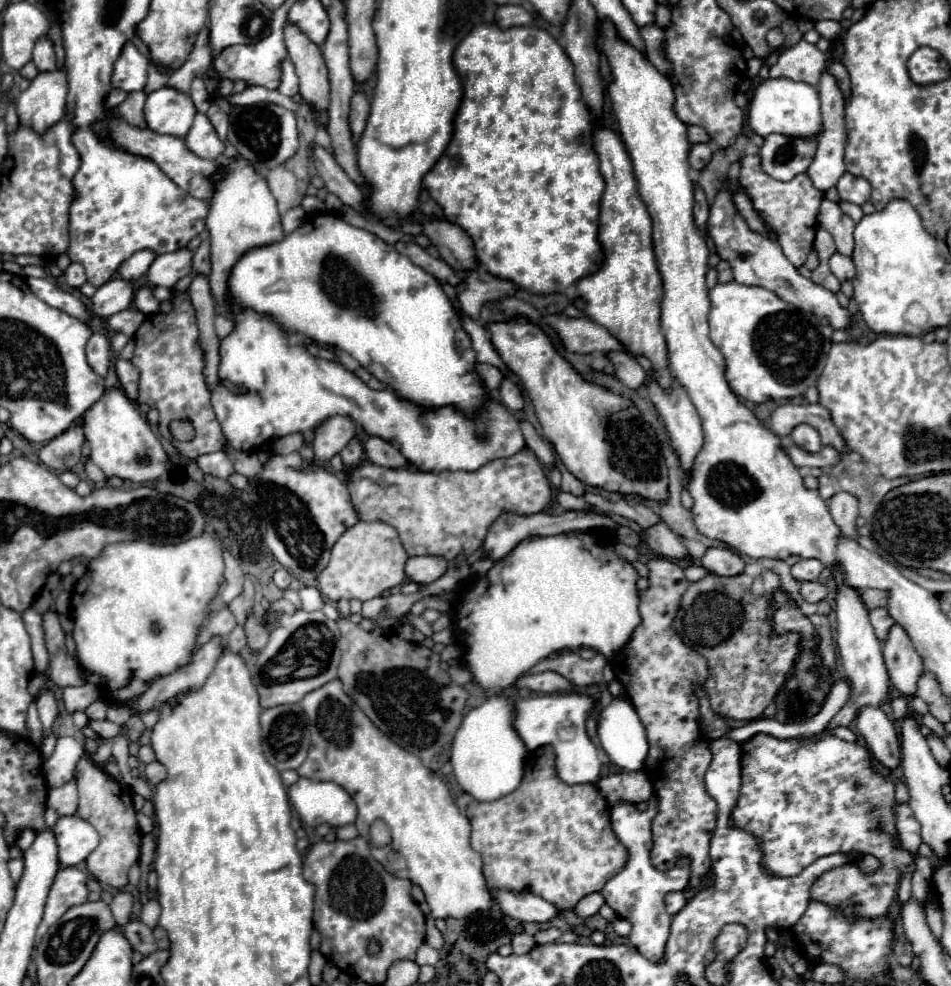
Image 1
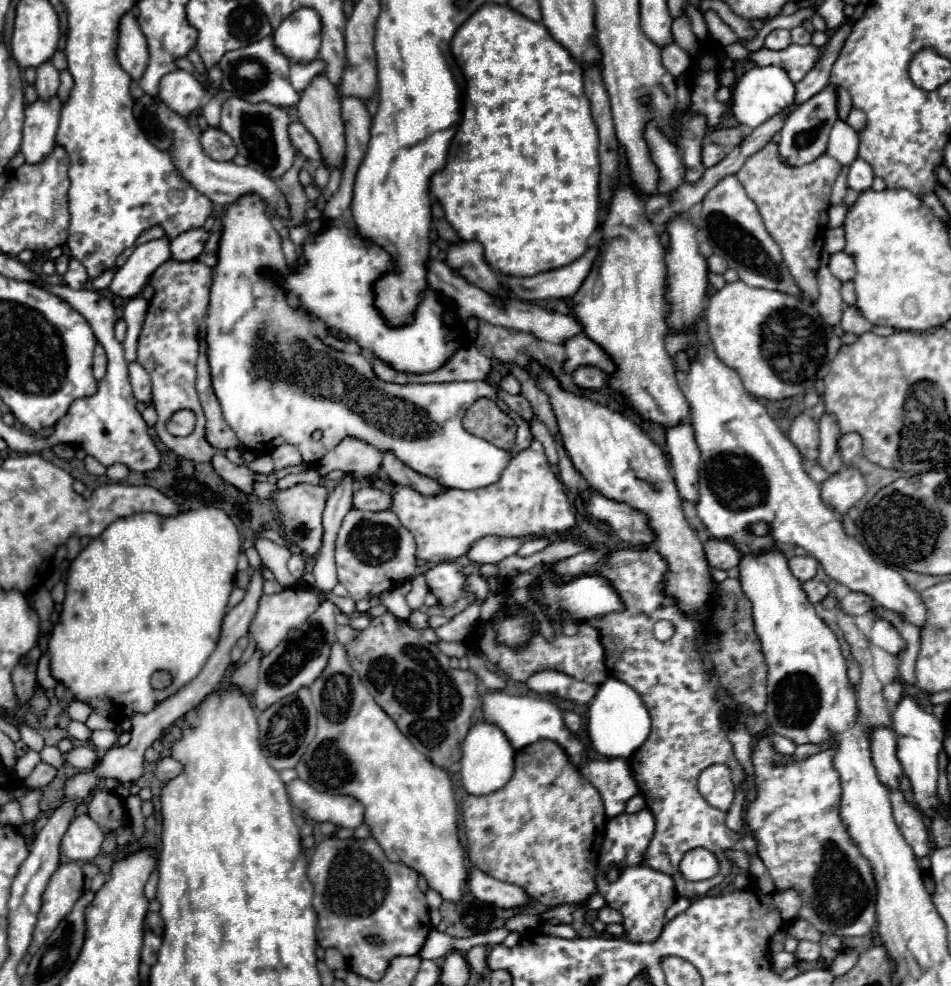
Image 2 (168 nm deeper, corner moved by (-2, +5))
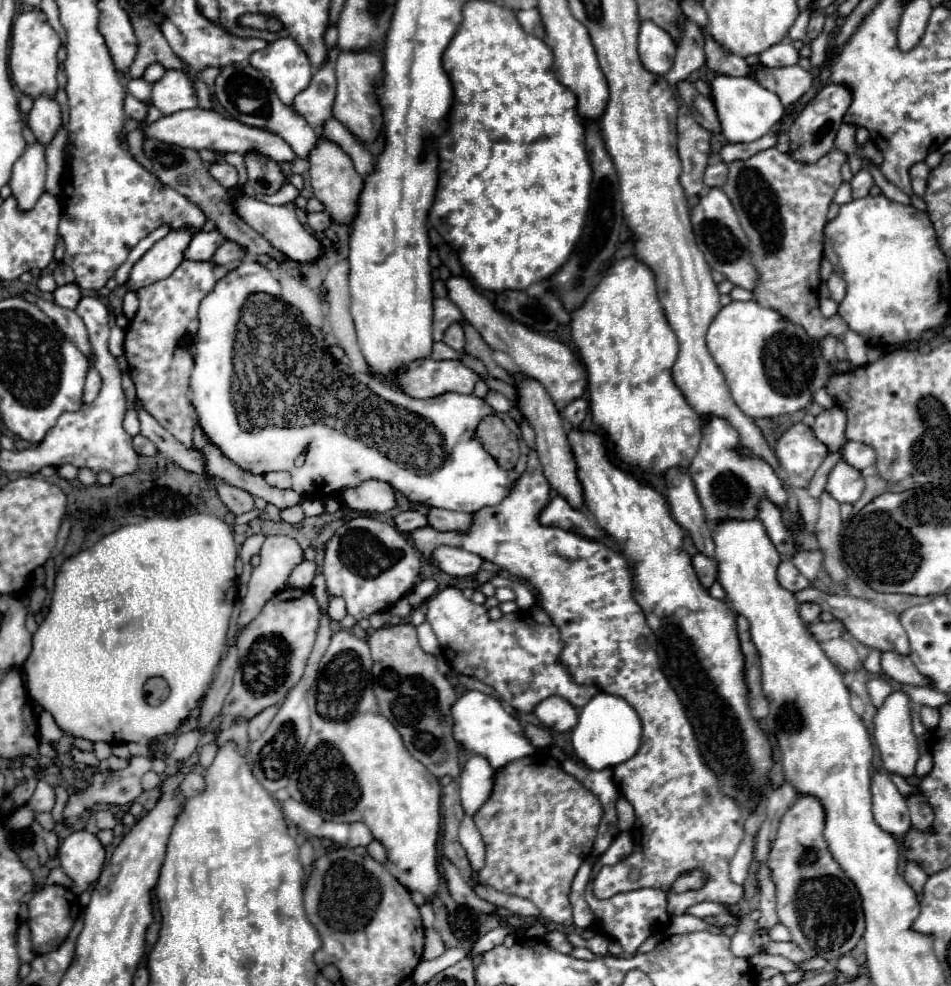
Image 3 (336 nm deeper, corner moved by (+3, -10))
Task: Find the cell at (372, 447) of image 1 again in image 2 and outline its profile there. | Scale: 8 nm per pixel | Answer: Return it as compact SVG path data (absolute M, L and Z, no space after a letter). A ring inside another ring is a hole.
M384 452L384 464L382 464L382 470L390 476L390 480L394 484L400 484L400 486L408 486L416 492L420 492L422 496L438 496L442 494L442 486L414 470L410 470L406 464L402 464L392 452Z

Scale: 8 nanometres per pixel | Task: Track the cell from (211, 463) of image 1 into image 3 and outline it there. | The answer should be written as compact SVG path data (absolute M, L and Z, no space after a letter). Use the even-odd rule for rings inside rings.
M219 481L217 493L219 493L221 501L229 507L229 511L233 511L235 515L241 515L241 513L255 509L255 497L249 495L245 489L239 489L239 487L233 487L233 485Z

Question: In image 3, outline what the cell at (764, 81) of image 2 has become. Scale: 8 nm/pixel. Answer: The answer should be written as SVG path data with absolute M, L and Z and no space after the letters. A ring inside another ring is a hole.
M719 75L711 81L711 99L715 103L723 135L729 143L749 143L757 141L759 137L767 135L777 119L785 115L785 107L777 99L777 95L765 87L753 77L727 77Z

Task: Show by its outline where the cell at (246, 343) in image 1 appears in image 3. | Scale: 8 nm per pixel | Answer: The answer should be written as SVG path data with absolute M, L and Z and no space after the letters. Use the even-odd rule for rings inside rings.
M243 259L215 285L199 307L199 341L191 375L191 405L195 407L203 431L225 457L255 475L289 471L293 475L293 491L299 495L305 493L309 499L337 495L343 487L355 487L365 479L387 481L415 503L465 513L497 505L507 497L511 483L525 471L527 449L523 447L517 469L505 471L481 447L473 431L477 423L491 413L499 415L509 427L519 429L515 419L507 413L493 411L493 407L475 395L445 393L433 399L413 399L369 373L353 371L329 353L321 331L307 325L299 309L285 301L275 301L269 295L283 299L279 281L265 265ZM305 447L309 447L307 459L303 467L297 469L295 459Z

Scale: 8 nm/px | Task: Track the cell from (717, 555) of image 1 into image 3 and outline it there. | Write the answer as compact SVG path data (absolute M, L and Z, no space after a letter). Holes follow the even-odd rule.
M697 553L693 557L693 569L705 589L709 589L717 581L717 561L715 559Z

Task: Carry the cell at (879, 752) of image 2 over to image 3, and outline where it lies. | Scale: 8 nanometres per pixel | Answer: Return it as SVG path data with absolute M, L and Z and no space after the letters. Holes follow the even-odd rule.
M873 771L871 775L871 793L873 793L873 815L875 821L891 835L899 837L909 831L909 811L905 797L897 791L891 775Z

